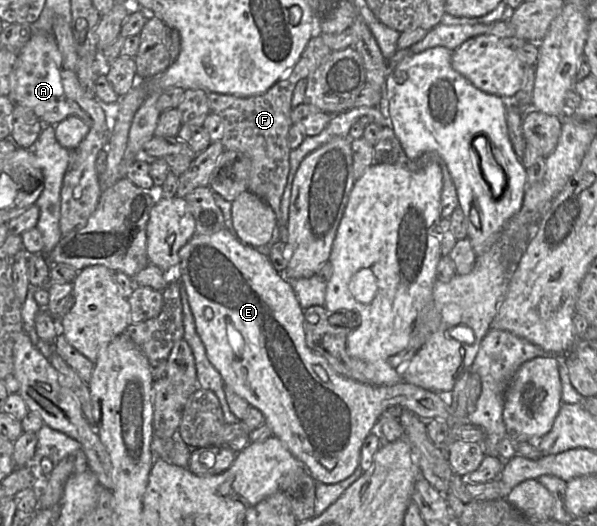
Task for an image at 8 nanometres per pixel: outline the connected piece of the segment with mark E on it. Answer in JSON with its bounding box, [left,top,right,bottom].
[177,228,450,484]

